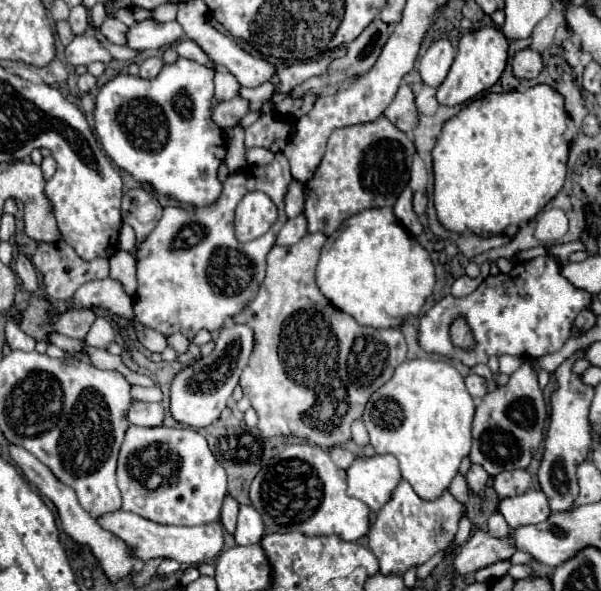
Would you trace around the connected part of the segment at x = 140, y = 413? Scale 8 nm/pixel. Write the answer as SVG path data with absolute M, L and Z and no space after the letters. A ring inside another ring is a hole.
M135 401L127 413L129 423L143 425L143 427L155 427L163 421L163 407L161 403L143 403Z

